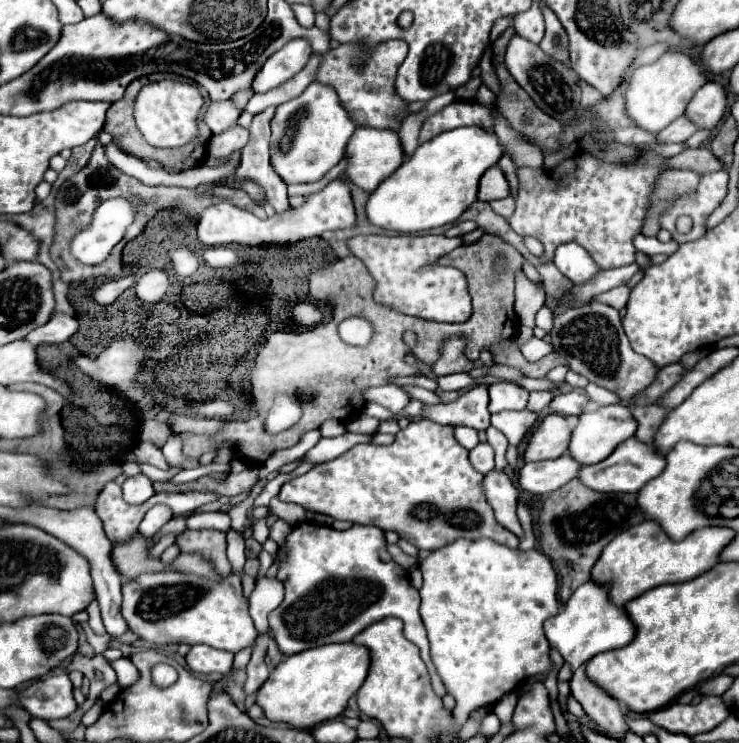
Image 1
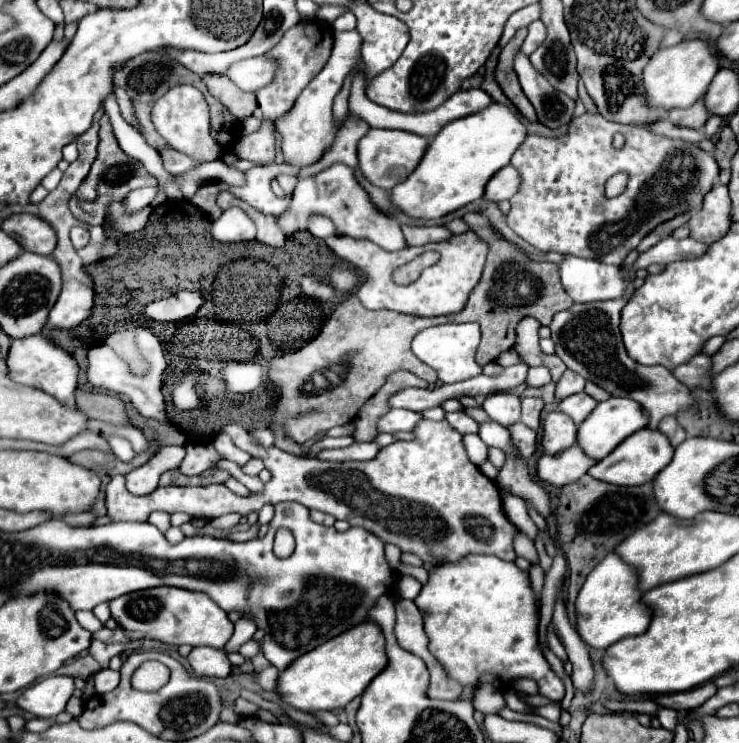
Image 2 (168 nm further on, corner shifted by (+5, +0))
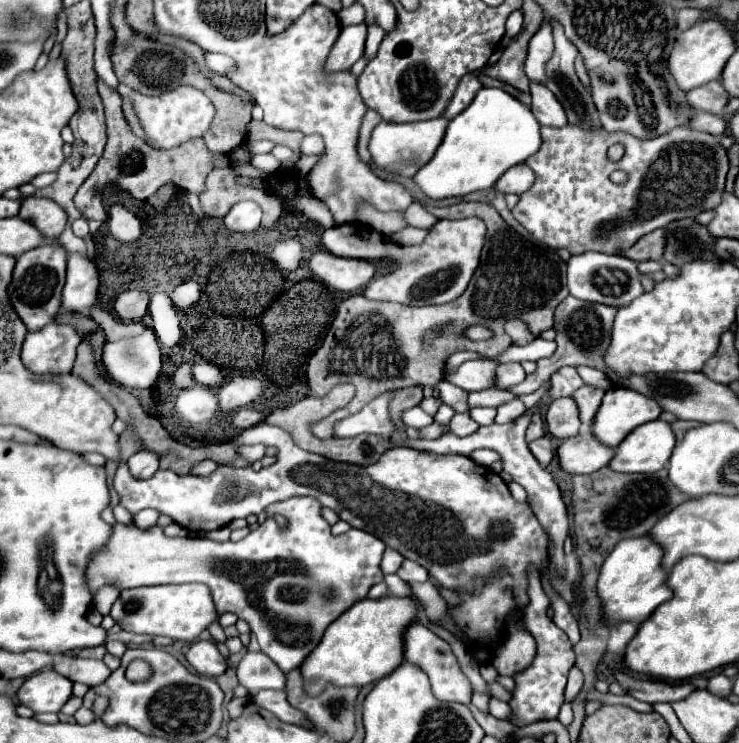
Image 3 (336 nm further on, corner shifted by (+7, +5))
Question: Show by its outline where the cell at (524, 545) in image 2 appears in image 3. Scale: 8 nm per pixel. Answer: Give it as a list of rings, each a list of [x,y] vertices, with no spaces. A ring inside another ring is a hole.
[[[534,569],[530,571],[528,595],[530,595],[530,603],[524,609],[522,625],[536,639],[536,657],[524,671],[514,675],[516,687],[512,691],[512,699],[508,703],[512,709],[512,715],[508,717],[508,721],[516,727],[524,727],[524,725],[530,725],[530,723],[542,721],[542,719],[556,719],[556,715],[564,703],[566,677],[568,677],[570,667],[574,665],[572,643],[570,643],[568,635],[562,629],[558,629],[554,625],[554,621],[546,615],[546,609],[550,607],[550,599],[548,599],[548,595],[544,595],[540,577]]]

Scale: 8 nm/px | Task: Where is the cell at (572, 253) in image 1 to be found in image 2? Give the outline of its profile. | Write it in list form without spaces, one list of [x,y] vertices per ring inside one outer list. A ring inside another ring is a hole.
[[[564,256],[558,264],[562,286],[574,302],[596,302],[620,298],[626,282],[620,278],[620,266],[608,266],[596,260]]]

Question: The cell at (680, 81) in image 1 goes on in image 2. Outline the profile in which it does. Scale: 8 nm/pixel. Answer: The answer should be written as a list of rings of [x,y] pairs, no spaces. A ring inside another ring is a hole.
[[[684,40],[676,46],[658,50],[646,68],[642,70],[644,84],[644,104],[648,108],[688,108],[704,96],[714,74],[718,72],[718,54],[712,44],[706,40]]]

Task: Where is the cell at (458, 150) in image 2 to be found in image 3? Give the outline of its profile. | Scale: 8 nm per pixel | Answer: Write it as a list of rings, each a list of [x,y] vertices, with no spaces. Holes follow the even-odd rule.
[[[482,87],[466,111],[456,115],[444,135],[442,145],[414,181],[430,199],[460,197],[472,191],[490,189],[510,167],[524,163],[540,149],[540,123],[528,105],[502,89]]]

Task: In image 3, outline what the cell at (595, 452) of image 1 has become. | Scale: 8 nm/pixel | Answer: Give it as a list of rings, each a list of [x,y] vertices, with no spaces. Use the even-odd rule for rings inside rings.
[[[614,387],[614,389],[608,389],[606,395],[604,395],[604,401],[598,409],[592,431],[608,447],[618,447],[634,427],[640,427],[648,421],[658,419],[660,413],[662,413],[662,409],[656,403],[656,399],[648,399],[646,395],[640,395],[638,391],[632,391],[632,389],[626,389],[626,387]]]

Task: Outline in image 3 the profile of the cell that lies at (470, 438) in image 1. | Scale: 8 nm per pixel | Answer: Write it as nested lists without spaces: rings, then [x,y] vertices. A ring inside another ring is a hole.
[[[478,449],[478,451],[472,451],[470,453],[470,457],[476,461],[476,463],[480,463],[480,465],[492,465],[494,461],[500,461],[500,455],[498,453],[494,453],[492,449]]]

